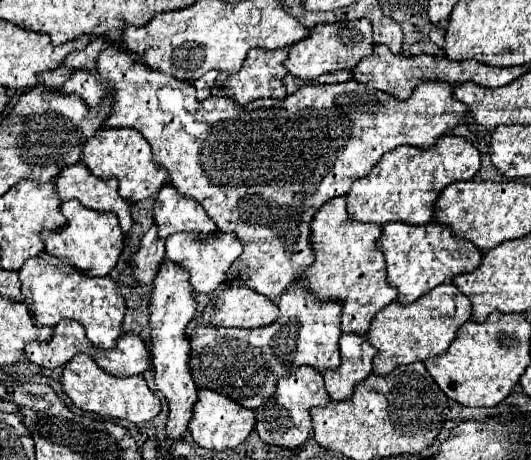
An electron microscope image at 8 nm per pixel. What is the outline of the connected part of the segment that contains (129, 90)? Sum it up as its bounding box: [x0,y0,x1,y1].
[63,45,467,301]

